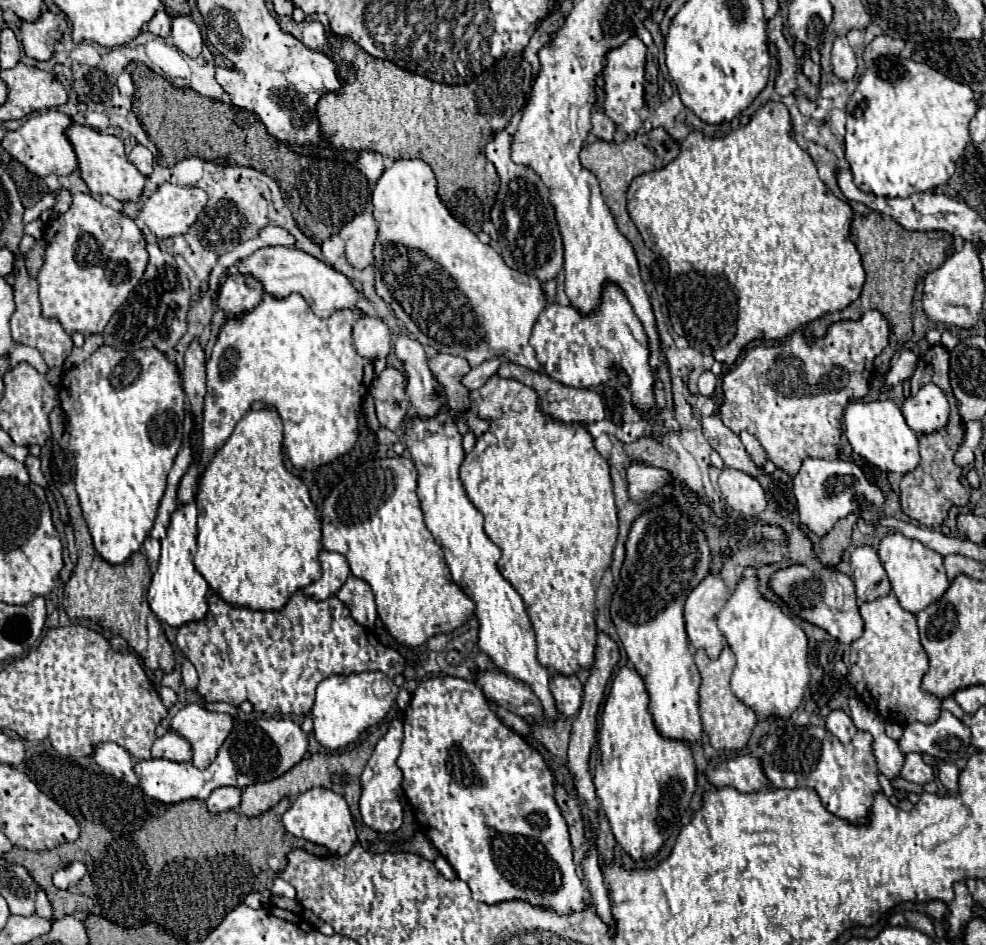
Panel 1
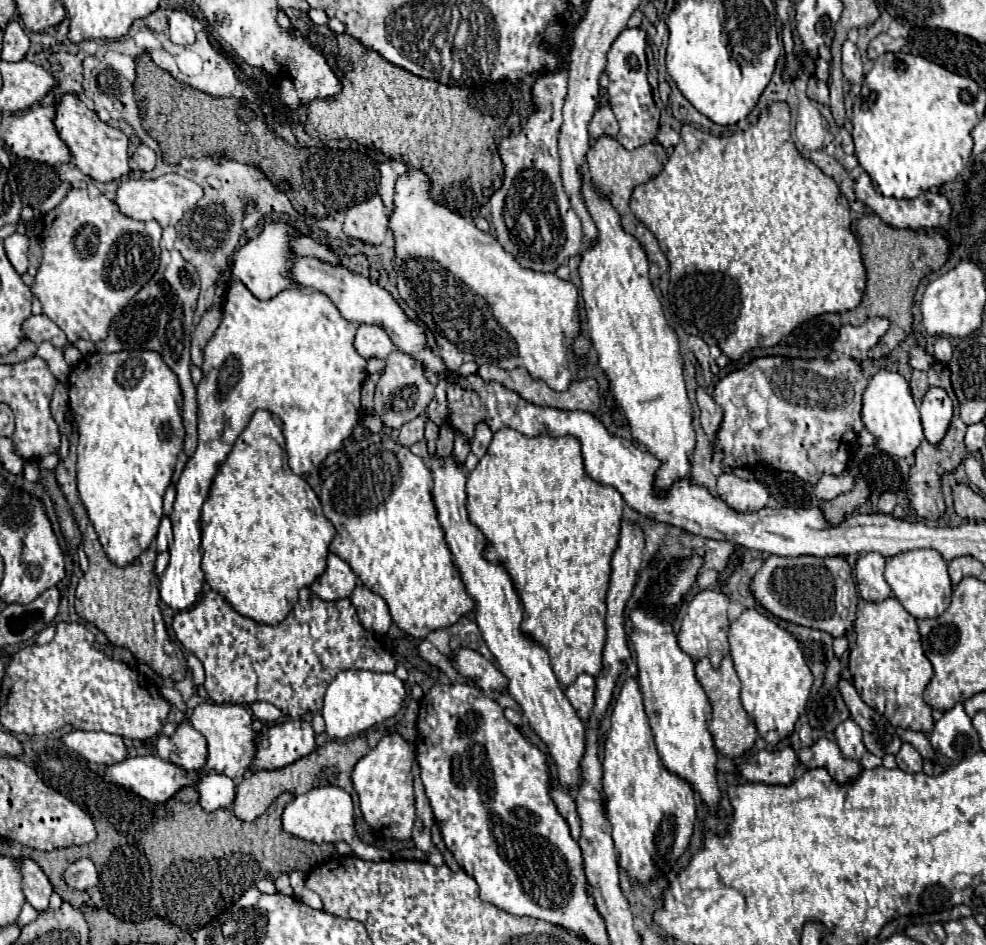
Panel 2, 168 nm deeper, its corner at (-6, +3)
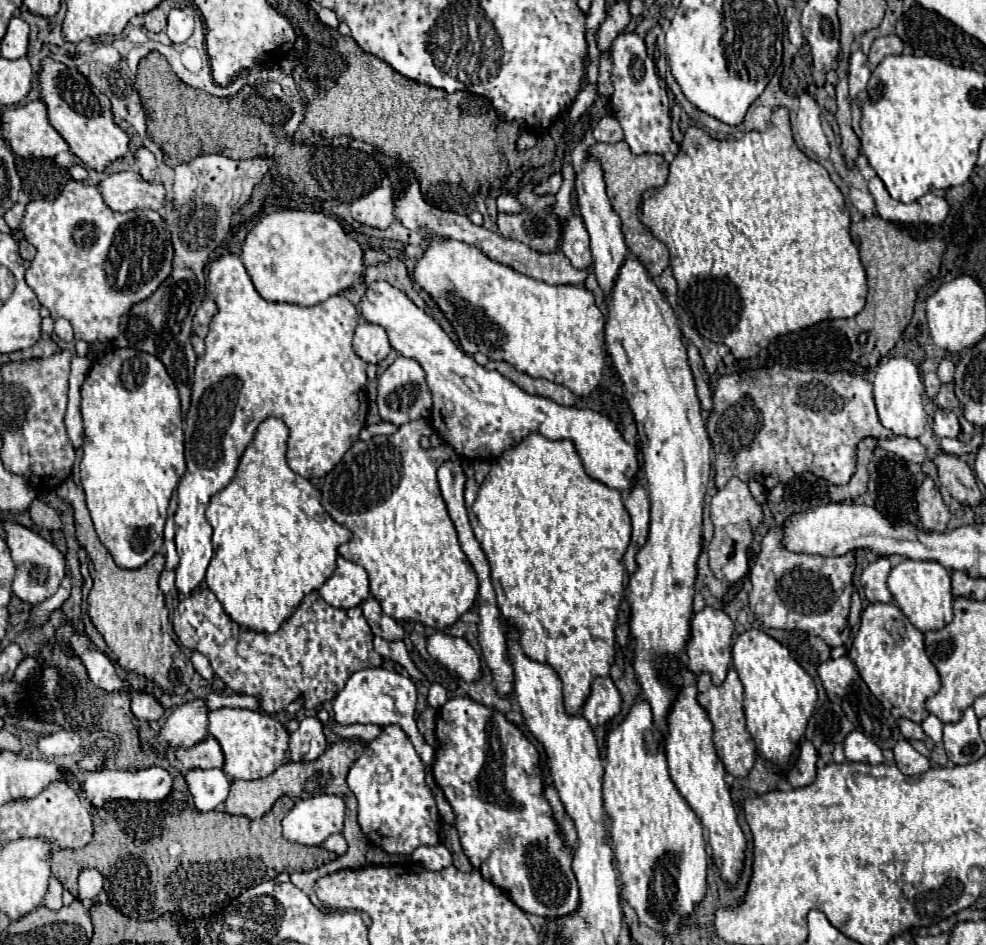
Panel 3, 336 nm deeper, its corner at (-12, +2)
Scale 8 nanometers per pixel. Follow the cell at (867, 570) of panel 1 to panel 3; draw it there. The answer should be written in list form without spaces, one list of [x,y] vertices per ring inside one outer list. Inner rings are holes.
[[[886,557],[872,561],[860,575],[860,585],[870,603],[892,603],[892,593],[888,591],[886,579],[890,573],[890,563]]]

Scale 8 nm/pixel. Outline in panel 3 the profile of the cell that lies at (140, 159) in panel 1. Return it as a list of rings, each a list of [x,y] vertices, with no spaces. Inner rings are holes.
[[[140,147],[136,151],[136,169],[140,171],[140,175],[146,179],[146,181],[152,181],[154,175],[156,175],[156,157],[152,155],[152,151],[148,151],[146,147]]]

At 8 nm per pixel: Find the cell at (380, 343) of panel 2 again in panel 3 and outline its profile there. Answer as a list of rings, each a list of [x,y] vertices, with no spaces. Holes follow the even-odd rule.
[[[360,323],[354,335],[354,351],[366,363],[378,363],[392,351],[392,345],[380,325]]]

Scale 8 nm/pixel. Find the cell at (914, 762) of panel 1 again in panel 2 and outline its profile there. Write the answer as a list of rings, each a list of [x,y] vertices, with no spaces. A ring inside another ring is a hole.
[[[904,742],[900,752],[896,754],[896,764],[904,772],[920,772],[922,770],[922,756],[910,744]]]

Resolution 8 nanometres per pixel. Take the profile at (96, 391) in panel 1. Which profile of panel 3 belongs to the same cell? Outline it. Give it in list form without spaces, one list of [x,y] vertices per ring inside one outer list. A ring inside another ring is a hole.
[[[114,349],[96,359],[88,371],[80,407],[84,419],[80,475],[88,511],[102,545],[112,553],[114,561],[124,569],[138,569],[162,549],[168,501],[186,471],[178,389],[158,357],[134,349]]]

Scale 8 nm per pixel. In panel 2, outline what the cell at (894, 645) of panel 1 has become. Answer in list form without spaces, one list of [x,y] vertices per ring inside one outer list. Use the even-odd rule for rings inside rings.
[[[896,598],[864,602],[856,614],[854,632],[856,642],[850,648],[848,668],[860,698],[886,716],[892,726],[928,734],[934,728],[934,720],[930,716],[932,708],[922,700],[922,692],[932,680],[934,670],[930,660],[924,656],[916,620]]]

